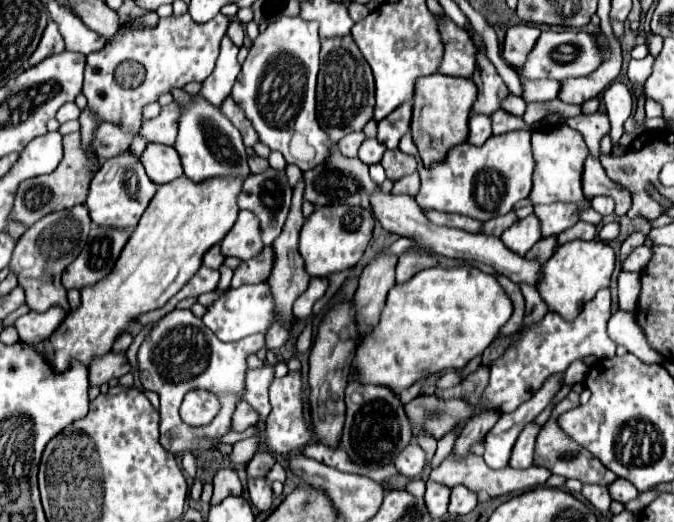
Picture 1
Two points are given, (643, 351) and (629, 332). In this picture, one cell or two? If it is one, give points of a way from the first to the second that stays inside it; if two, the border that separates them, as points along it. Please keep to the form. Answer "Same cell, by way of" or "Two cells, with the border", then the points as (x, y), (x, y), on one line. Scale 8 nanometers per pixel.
Same cell, by way of (638, 342)

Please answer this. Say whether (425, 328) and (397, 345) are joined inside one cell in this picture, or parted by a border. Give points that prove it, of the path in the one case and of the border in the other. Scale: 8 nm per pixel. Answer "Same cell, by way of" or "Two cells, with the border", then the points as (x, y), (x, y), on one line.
Same cell, by way of (408, 333)

